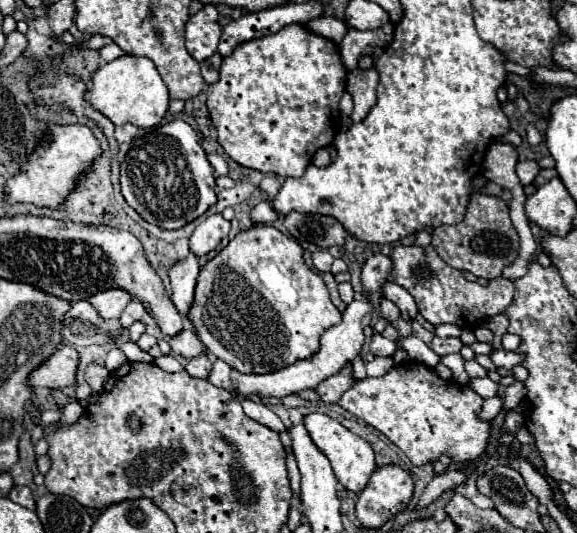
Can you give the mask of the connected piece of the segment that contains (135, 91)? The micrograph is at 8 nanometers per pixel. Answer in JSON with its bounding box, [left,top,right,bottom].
[85,54,169,128]

